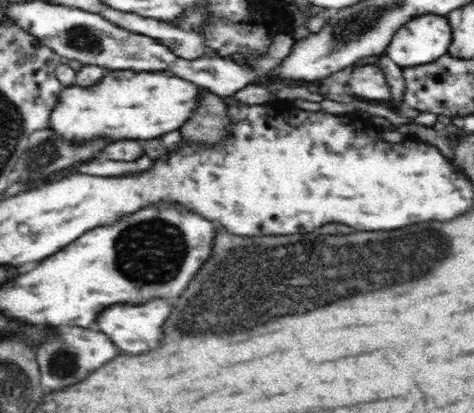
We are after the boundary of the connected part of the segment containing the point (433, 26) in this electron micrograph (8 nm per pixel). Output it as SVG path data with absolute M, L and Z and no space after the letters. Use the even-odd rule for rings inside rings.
M426 14L426 16L418 16L418 18L414 18L414 20L410 20L410 22L406 22L402 28L398 28L398 32L392 36L392 42L388 44L388 48L386 48L386 52L388 52L388 56L398 64L398 66L402 66L402 68L406 68L406 66L418 66L418 64L426 64L426 62L435 62L438 58L442 57L442 54L446 54L446 44L451 42L450 40L450 30L451 26L446 26L446 18L442 18L442 16L436 16L436 14Z

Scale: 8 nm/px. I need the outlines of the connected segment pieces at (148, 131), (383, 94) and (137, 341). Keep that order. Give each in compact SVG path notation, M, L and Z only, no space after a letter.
M113 70L108 71L106 76L96 86L81 87L76 84L65 87L58 96L58 102L50 115L48 127L64 136L66 141L90 140L98 136L110 136L114 140L152 140L158 136L164 136L168 132L174 132L182 128L182 124L192 116L198 102L201 101L202 86L186 78L168 76L165 71L133 71Z
M376 65L355 66L347 84L353 96L368 96L368 98L380 98L384 100L390 96L390 88L386 84L385 74L378 70Z
M158 298L148 300L146 304L114 304L98 314L96 326L114 342L116 348L140 354L142 350L150 350L150 346L162 338L162 322L166 322L166 314L170 314L170 306Z

